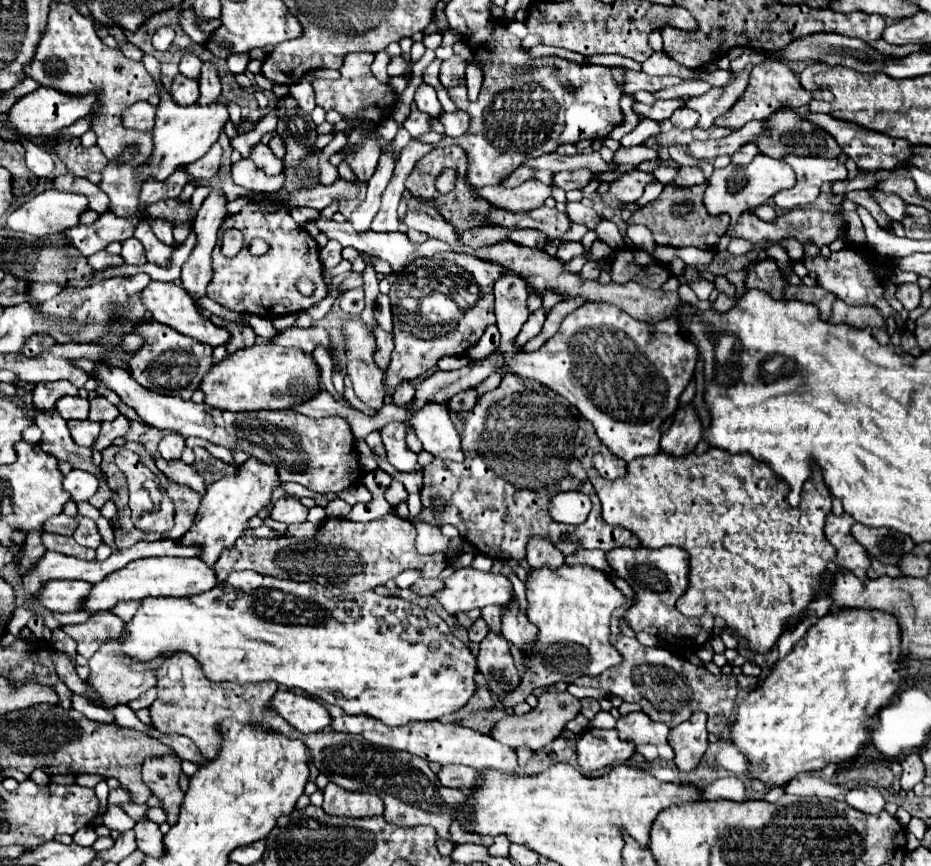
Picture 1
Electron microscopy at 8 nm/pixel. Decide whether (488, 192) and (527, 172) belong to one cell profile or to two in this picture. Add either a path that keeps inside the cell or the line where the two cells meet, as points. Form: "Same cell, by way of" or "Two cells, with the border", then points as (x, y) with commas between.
Two cells, with the border (501, 184), (508, 186), (509, 188), (514, 188), (519, 187), (522, 183), (524, 183), (524, 181), (529, 181), (530, 179), (534, 178)

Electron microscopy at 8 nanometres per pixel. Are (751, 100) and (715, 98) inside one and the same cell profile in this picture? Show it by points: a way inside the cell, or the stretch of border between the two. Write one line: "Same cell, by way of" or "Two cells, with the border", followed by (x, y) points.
Two cells, with the border (714, 124), (718, 117), (725, 116), (734, 106), (734, 103), (742, 97), (748, 86), (753, 66)

